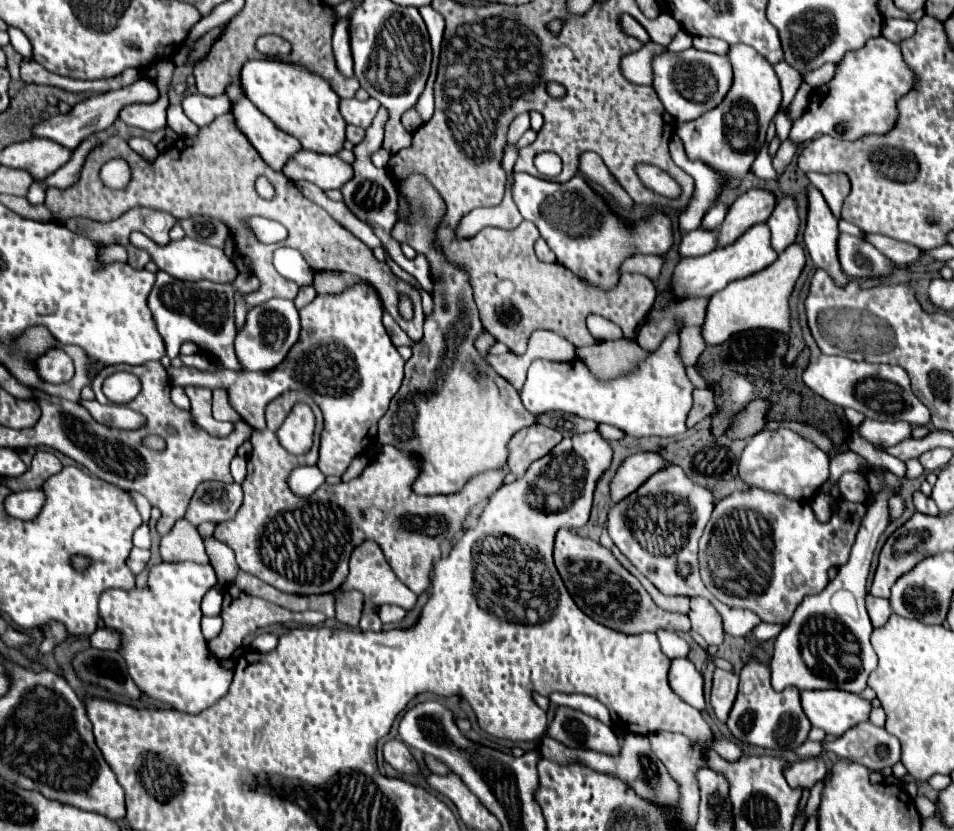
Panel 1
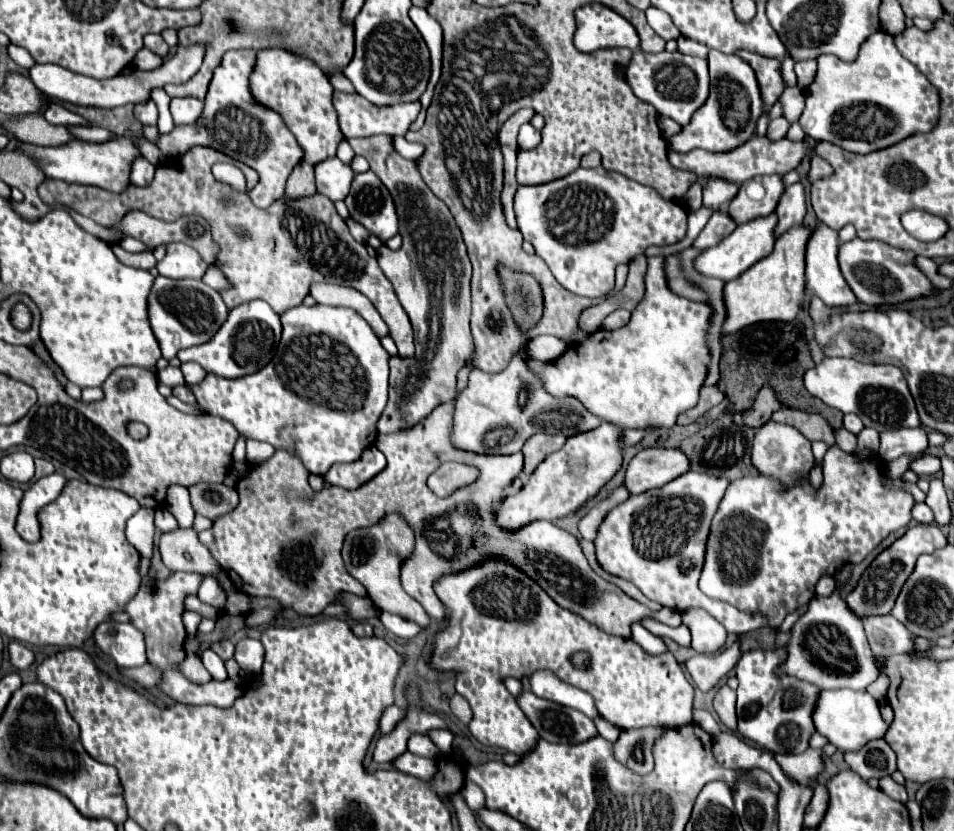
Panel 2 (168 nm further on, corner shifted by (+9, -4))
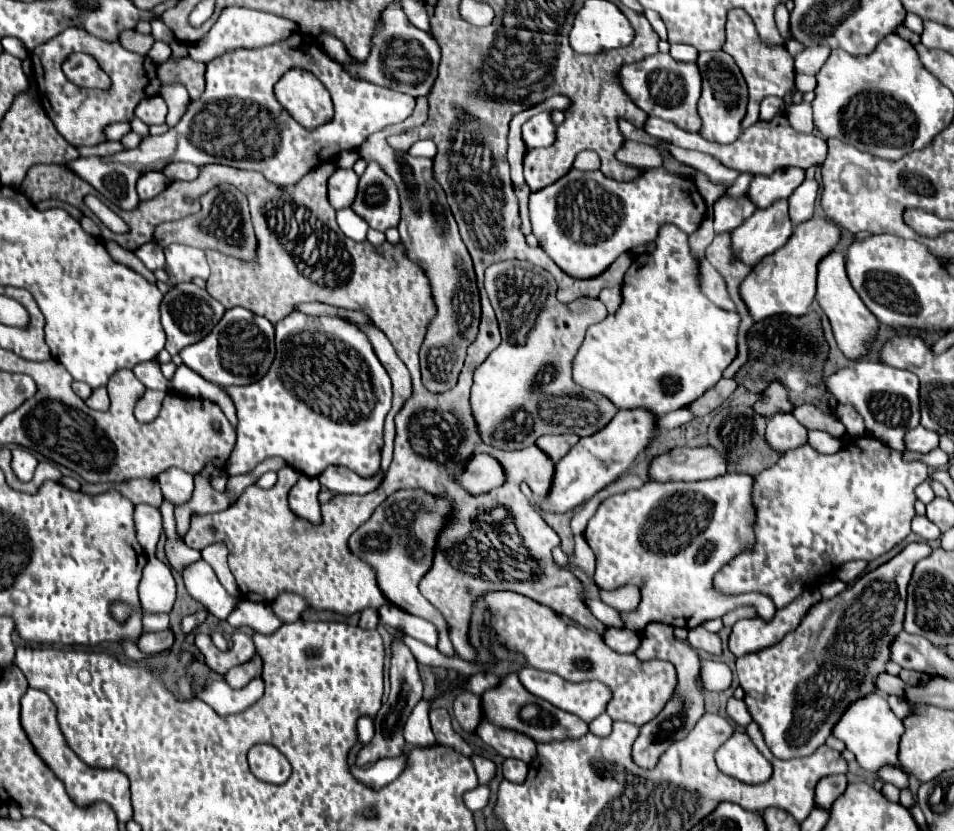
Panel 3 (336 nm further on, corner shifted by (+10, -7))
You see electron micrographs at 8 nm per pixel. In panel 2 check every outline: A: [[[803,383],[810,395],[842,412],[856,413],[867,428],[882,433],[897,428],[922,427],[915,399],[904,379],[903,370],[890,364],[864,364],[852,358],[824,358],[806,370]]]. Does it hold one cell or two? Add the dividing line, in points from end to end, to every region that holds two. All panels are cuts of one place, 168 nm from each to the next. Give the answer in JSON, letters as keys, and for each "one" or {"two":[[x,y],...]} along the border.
{"A":"one"}

